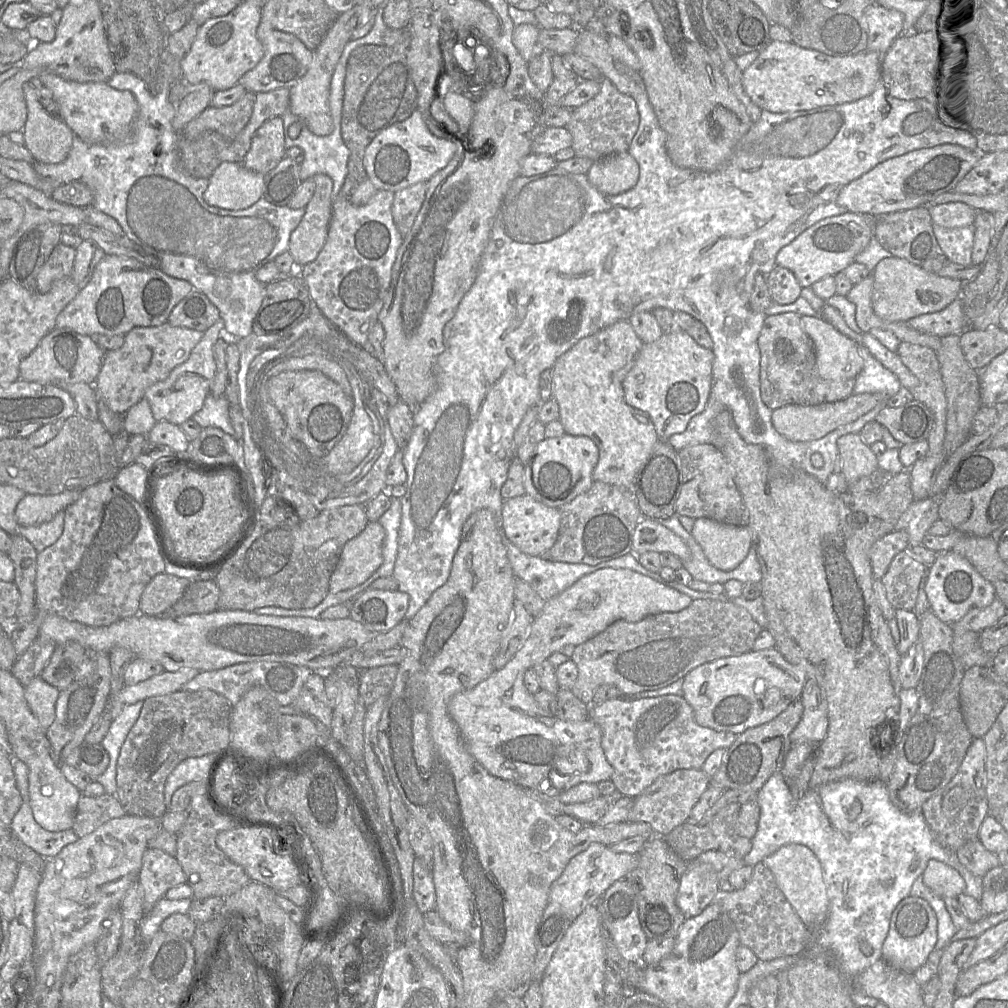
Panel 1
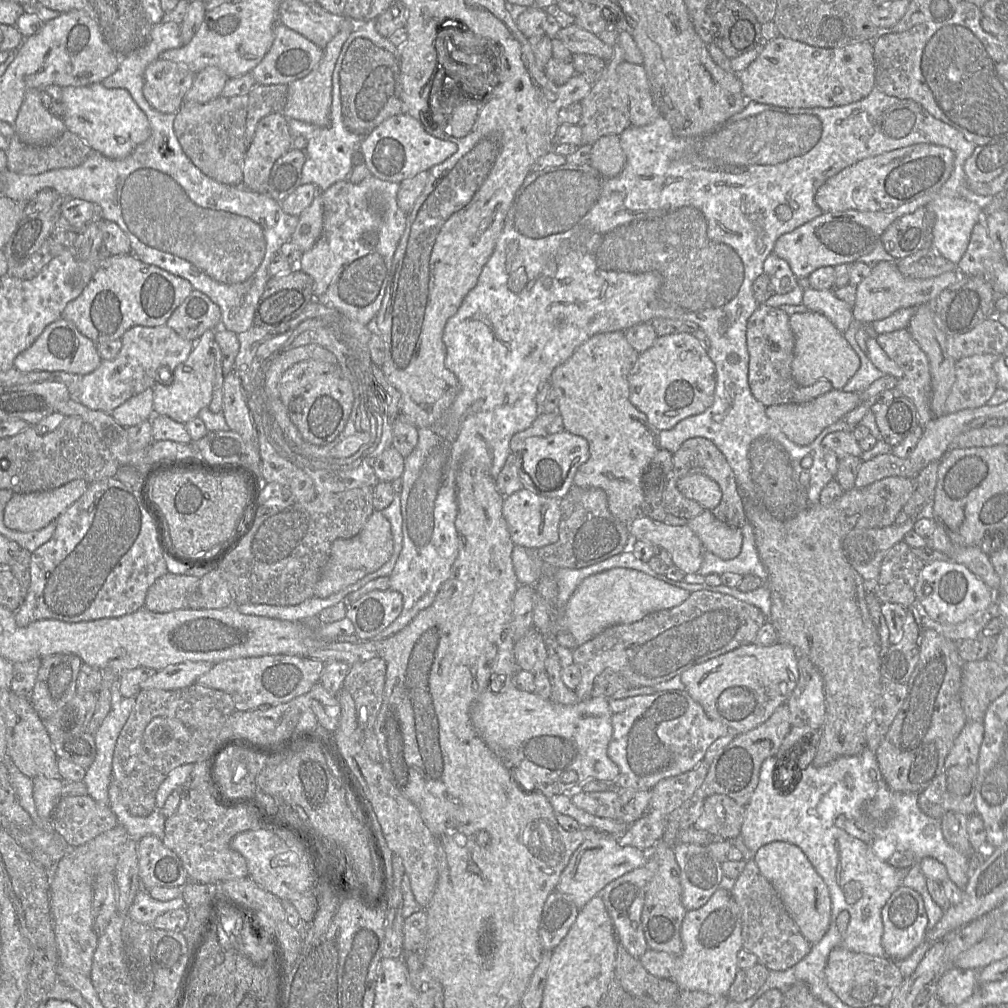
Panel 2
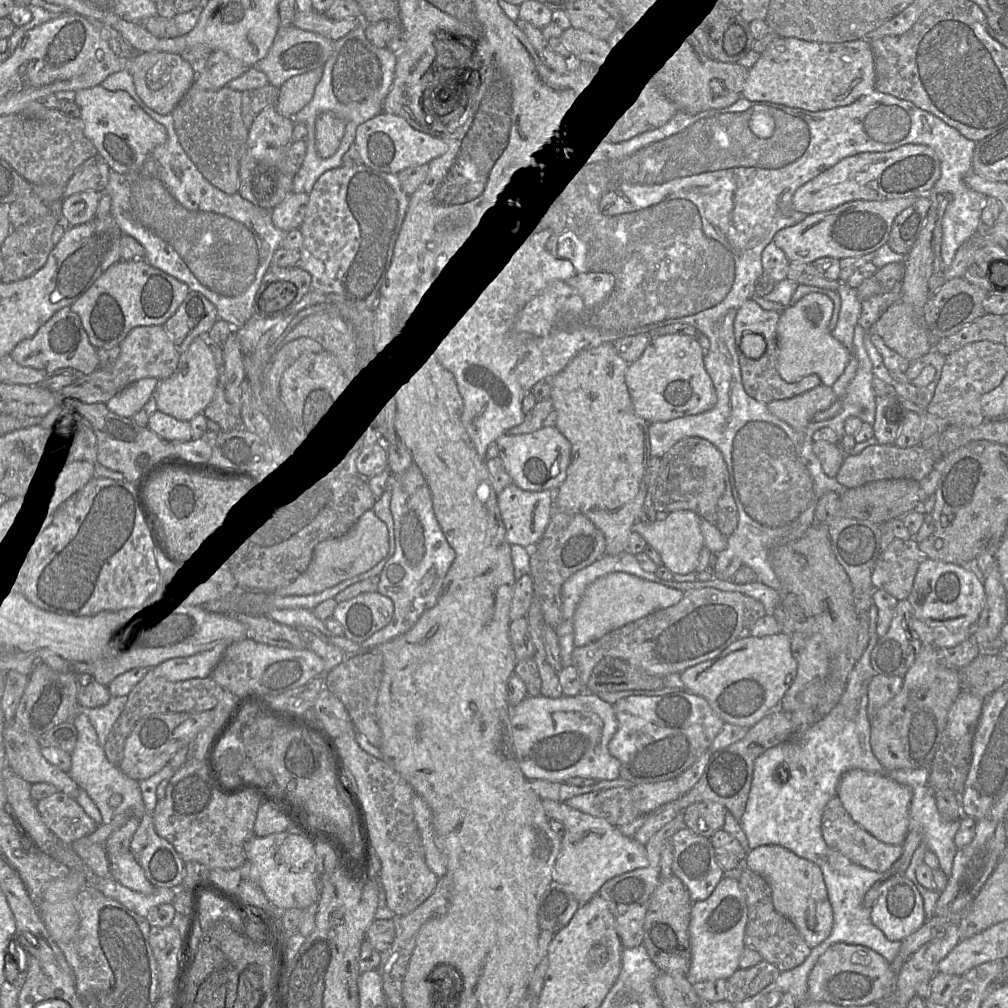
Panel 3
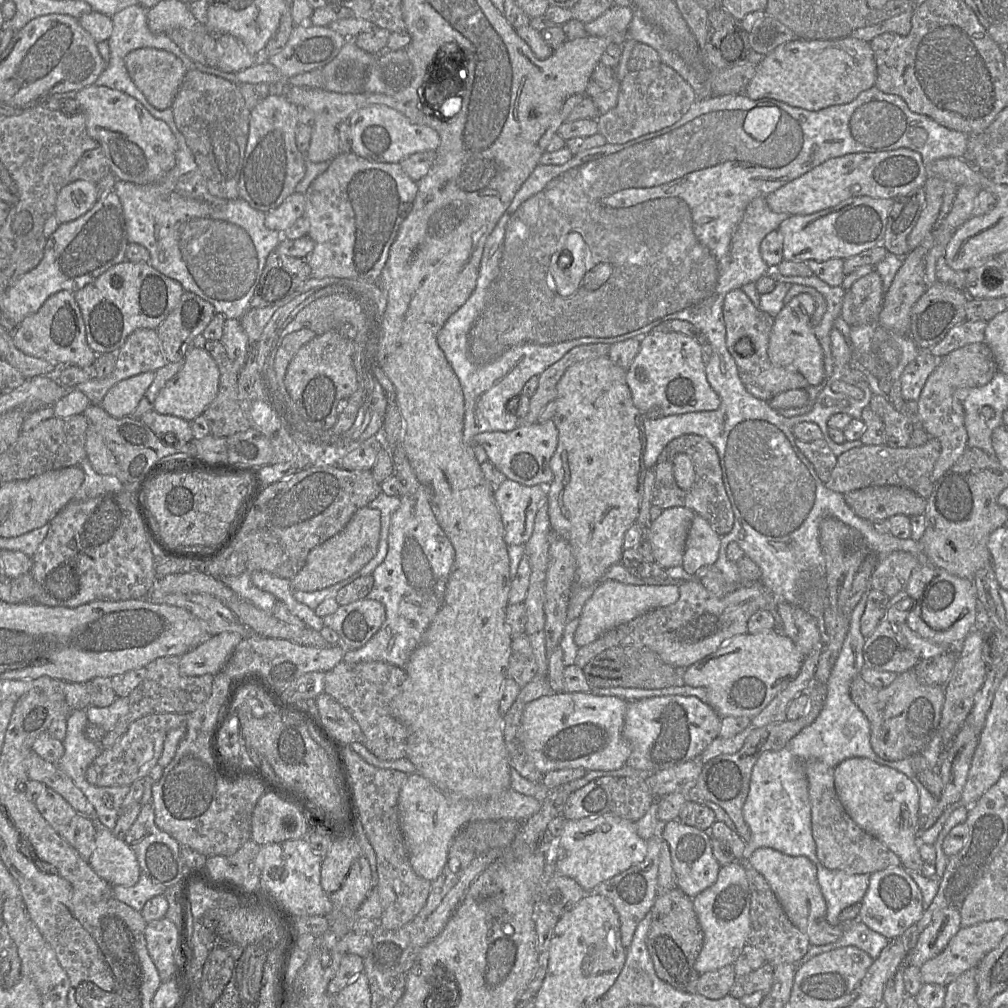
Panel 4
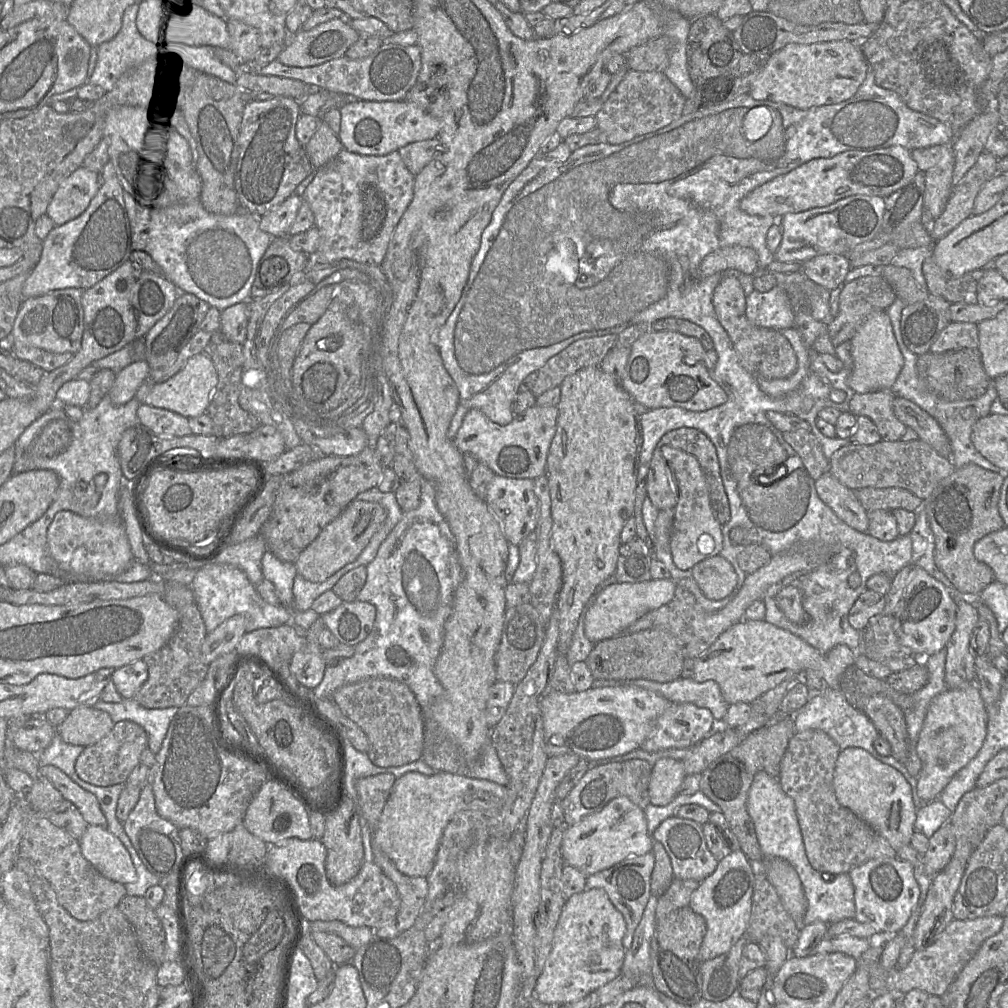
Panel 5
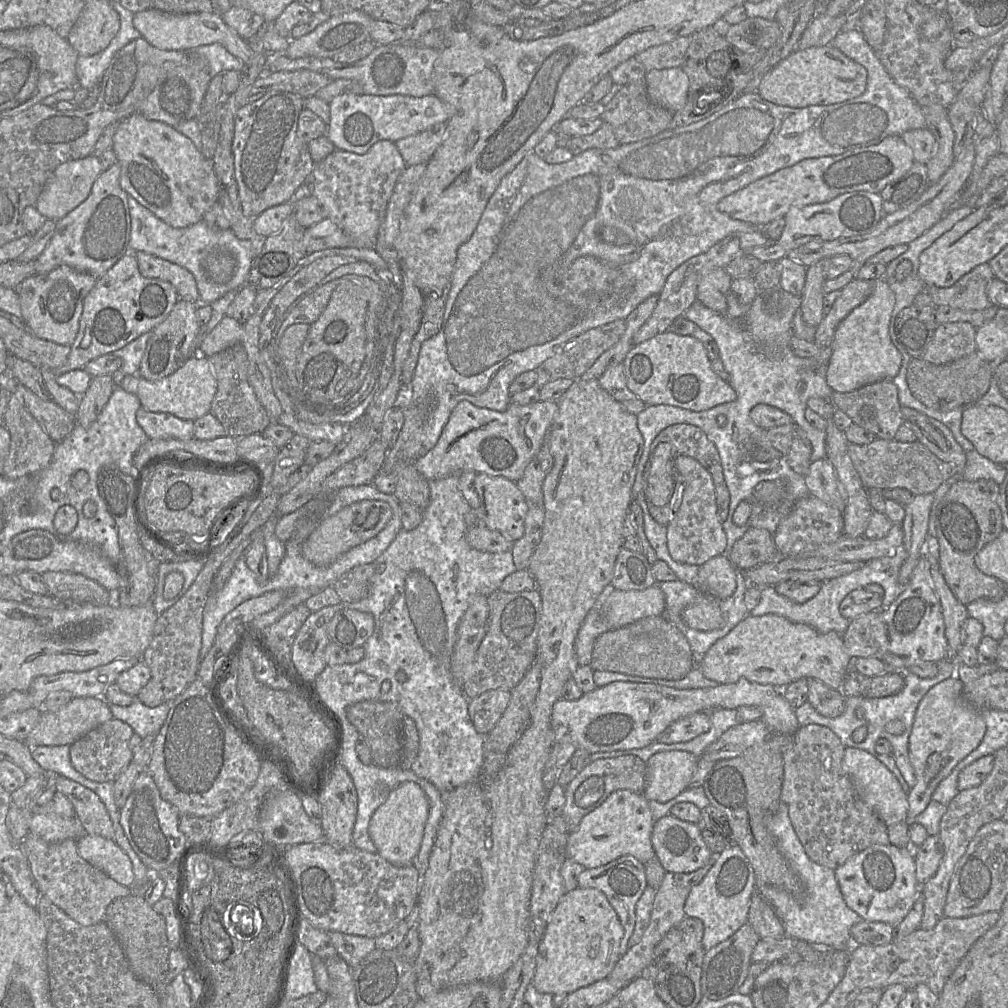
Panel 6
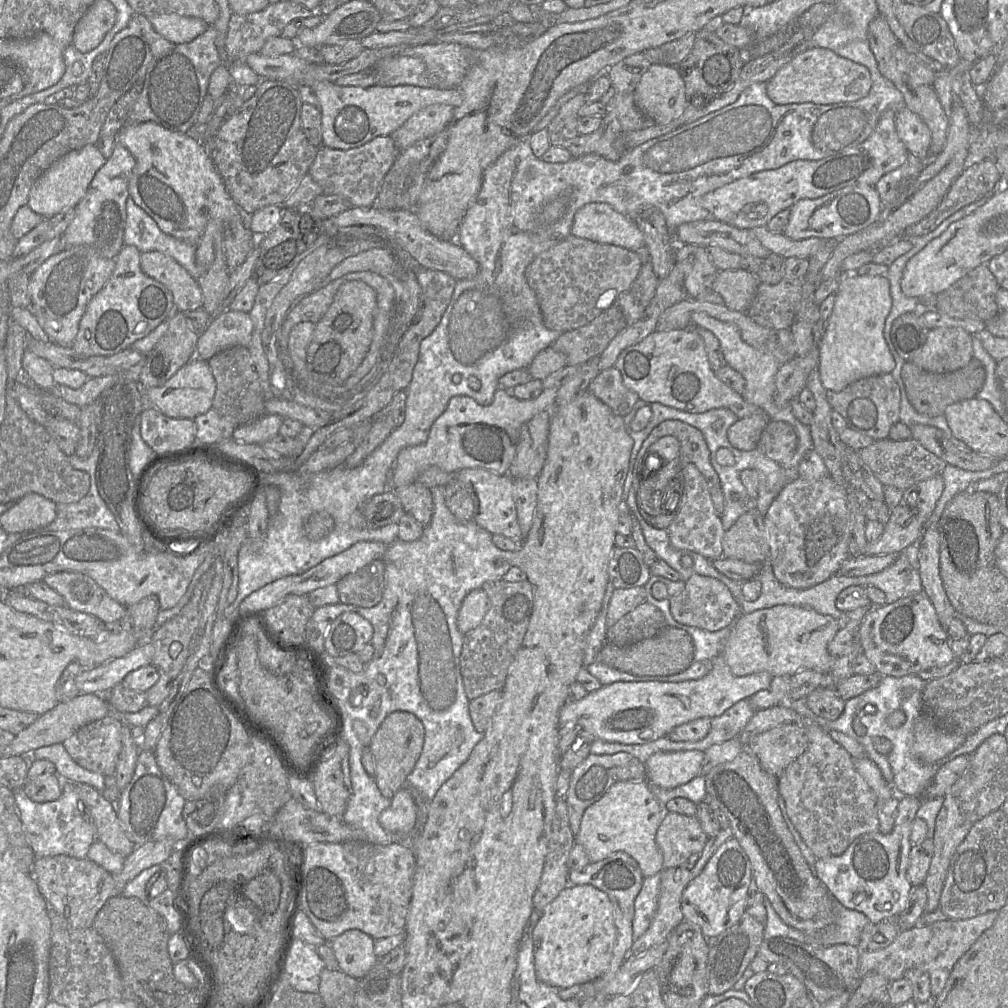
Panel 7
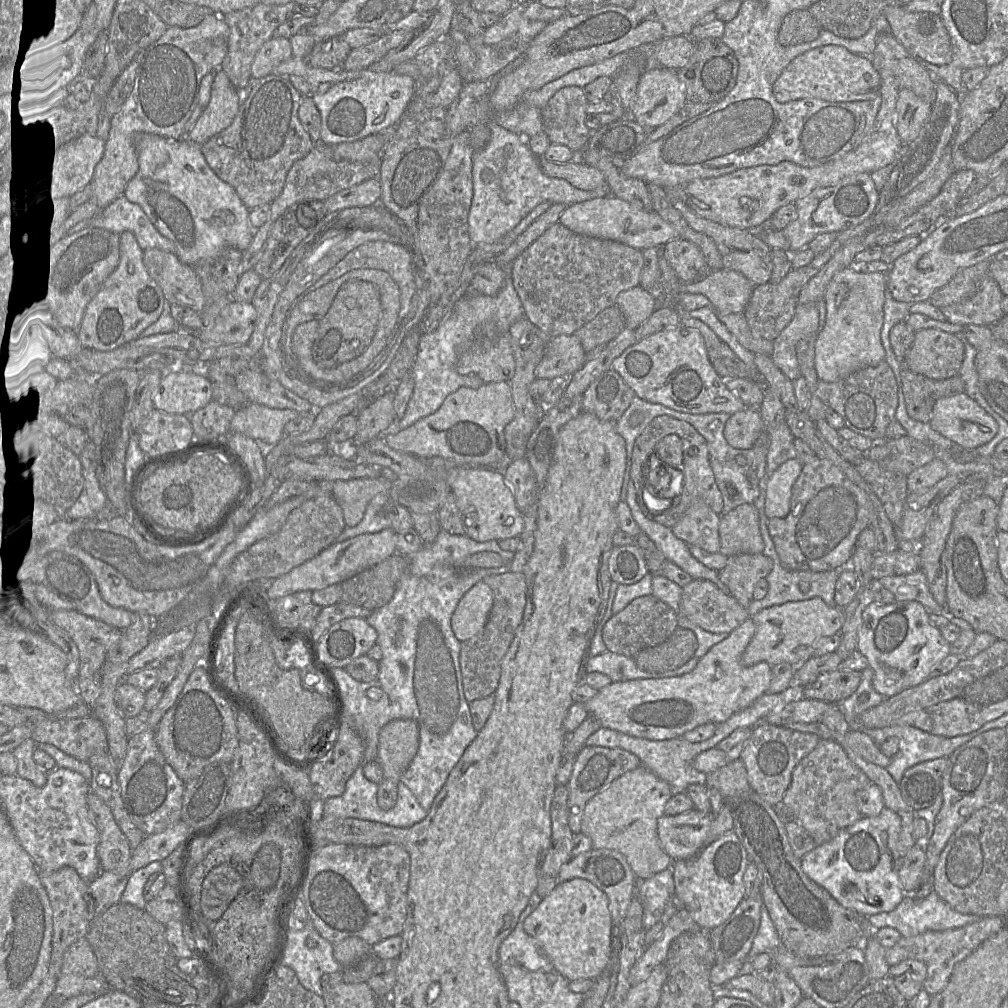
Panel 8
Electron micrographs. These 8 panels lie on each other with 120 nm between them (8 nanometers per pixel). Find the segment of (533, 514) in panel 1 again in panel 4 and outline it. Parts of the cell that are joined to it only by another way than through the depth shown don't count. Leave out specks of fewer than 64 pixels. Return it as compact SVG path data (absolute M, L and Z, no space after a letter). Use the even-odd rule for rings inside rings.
M506 478L494 491L507 545L525 545L530 539L536 513L547 499L544 485L526 486Z

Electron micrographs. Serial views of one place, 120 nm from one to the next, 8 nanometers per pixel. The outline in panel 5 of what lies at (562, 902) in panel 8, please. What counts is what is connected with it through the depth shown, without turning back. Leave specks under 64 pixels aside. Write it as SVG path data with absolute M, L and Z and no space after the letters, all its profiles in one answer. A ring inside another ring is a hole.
M586 889L572 895L564 904L554 931L552 949L543 971L537 979L534 996L542 1003L566 1004L576 1002L621 974L626 949L622 940L626 932L623 915L616 909L604 889Z

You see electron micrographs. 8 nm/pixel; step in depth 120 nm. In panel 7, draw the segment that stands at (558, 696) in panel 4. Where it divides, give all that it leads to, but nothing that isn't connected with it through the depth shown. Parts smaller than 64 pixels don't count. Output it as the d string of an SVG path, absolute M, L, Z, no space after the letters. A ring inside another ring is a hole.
M720 653L710 661L708 674L697 680L668 683L618 681L589 692L579 701L567 701L559 711L559 727L566 724L578 724L582 727L582 730L590 732L596 739L621 744L645 744L665 737L673 728L681 724L698 718L713 718L722 715L735 703L750 698L760 690L767 689L772 677L766 671L746 676L735 676Z

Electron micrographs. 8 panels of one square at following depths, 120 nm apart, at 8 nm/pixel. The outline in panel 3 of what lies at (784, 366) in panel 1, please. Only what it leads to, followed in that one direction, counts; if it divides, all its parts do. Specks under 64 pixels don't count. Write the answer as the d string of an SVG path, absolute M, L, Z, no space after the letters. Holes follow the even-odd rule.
M748 299L740 306L734 319L735 346L743 387L750 397L765 404L795 397L822 384L815 374L794 383L788 383L780 376L777 367L779 350L776 332L779 318L779 312L764 310L754 300Z

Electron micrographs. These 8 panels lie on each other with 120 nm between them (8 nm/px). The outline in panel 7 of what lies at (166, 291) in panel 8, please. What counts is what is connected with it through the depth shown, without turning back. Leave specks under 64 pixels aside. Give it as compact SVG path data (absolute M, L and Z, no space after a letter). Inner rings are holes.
M158 251L143 252L140 267L145 275L162 283L171 292L175 310L184 312L203 306L197 280L172 257Z

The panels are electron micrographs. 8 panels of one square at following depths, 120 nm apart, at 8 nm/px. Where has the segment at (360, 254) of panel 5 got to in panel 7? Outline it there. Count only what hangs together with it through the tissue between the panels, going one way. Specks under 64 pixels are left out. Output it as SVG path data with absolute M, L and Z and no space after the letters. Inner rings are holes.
M389 135L375 137L364 145L346 150L320 146L308 174L321 186L323 194L344 196L352 207L374 206L384 178L399 155Z

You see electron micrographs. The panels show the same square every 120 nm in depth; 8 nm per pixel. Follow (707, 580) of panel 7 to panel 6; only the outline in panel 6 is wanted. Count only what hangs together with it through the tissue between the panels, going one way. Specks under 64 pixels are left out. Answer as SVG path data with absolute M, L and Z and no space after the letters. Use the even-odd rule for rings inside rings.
M699 590L696 599L682 611L681 618L692 629L701 631L719 629L725 624L720 601L721 599Z

